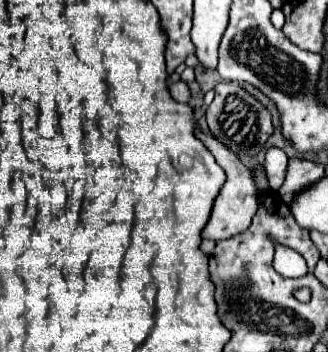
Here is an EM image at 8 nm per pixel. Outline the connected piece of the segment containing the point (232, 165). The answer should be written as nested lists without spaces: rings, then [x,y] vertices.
[[[196,126],[196,136],[198,140],[202,140],[202,144],[212,152],[212,156],[218,160],[218,164],[224,168],[226,172],[226,182],[224,186],[220,188],[216,200],[214,200],[214,206],[212,206],[212,214],[210,214],[210,220],[208,224],[204,226],[202,230],[202,238],[208,238],[208,240],[226,240],[230,236],[236,236],[240,232],[244,232],[248,226],[250,226],[250,220],[254,216],[254,210],[258,208],[256,204],[256,194],[258,194],[258,188],[254,184],[254,178],[250,174],[250,170],[240,162],[240,158],[230,152],[220,140],[216,140],[212,134],[206,134],[200,126]]]

